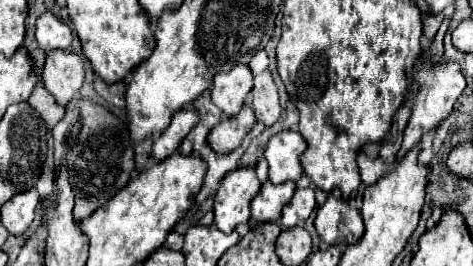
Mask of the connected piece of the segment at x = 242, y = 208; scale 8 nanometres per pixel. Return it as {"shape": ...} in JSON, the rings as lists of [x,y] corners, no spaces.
{"shape":[[[237,168],[233,172],[229,172],[219,186],[219,192],[215,196],[213,202],[213,214],[215,214],[215,226],[223,232],[233,232],[237,224],[241,222],[249,222],[249,204],[255,198],[255,194],[259,192],[261,182],[255,176],[255,168]]]}

